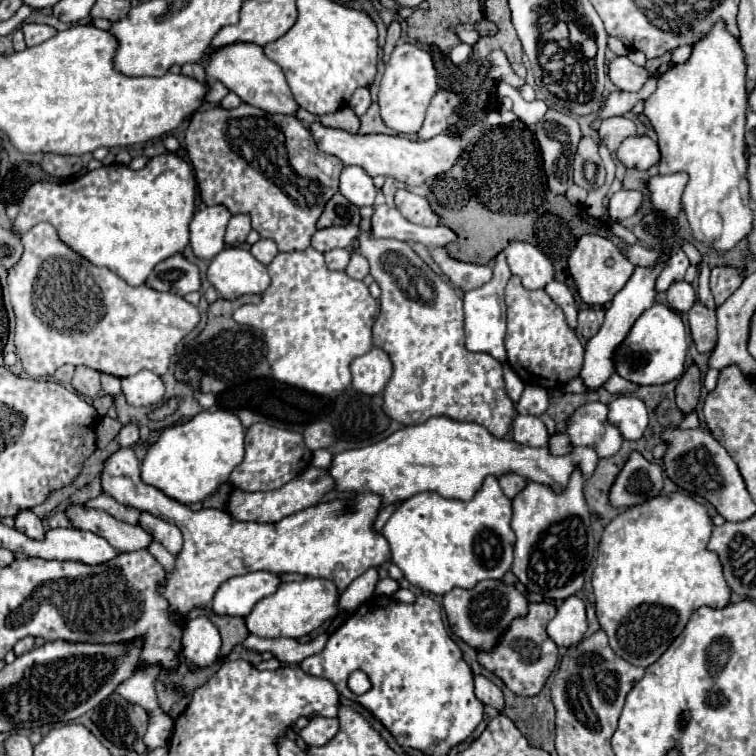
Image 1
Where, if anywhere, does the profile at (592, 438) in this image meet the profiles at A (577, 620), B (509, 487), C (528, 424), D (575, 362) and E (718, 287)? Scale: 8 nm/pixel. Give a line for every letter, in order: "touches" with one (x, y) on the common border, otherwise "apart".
A: apart
B: apart
C: apart
D: apart
E: apart

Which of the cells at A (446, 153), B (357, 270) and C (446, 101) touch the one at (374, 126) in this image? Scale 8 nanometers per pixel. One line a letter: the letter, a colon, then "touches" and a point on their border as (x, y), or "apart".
A: touches (377, 133)
B: apart
C: apart

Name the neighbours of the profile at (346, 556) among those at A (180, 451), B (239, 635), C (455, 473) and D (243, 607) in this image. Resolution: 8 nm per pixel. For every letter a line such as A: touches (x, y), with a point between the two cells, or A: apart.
A: touches (157, 488)
B: touches (196, 608)
C: touches (373, 492)
D: touches (239, 575)

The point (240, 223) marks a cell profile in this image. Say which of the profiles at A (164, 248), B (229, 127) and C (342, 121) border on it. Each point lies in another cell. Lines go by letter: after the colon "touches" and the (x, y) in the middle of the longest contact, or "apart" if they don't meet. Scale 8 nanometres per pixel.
A: apart
B: touches (245, 214)
C: apart

